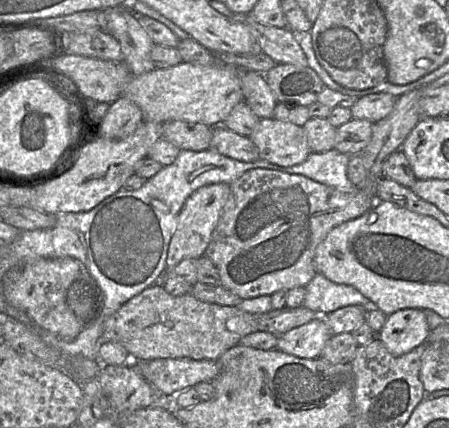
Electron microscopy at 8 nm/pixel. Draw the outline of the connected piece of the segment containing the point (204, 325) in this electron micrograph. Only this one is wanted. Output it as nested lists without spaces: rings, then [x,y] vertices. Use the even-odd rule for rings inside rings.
[[[159,281],[125,302],[105,321],[102,343],[114,341],[122,344],[132,361],[161,358],[218,360],[246,335],[257,331],[282,335],[310,322],[316,316],[314,311],[304,306],[251,314],[237,306],[198,300],[191,293],[172,296]]]

